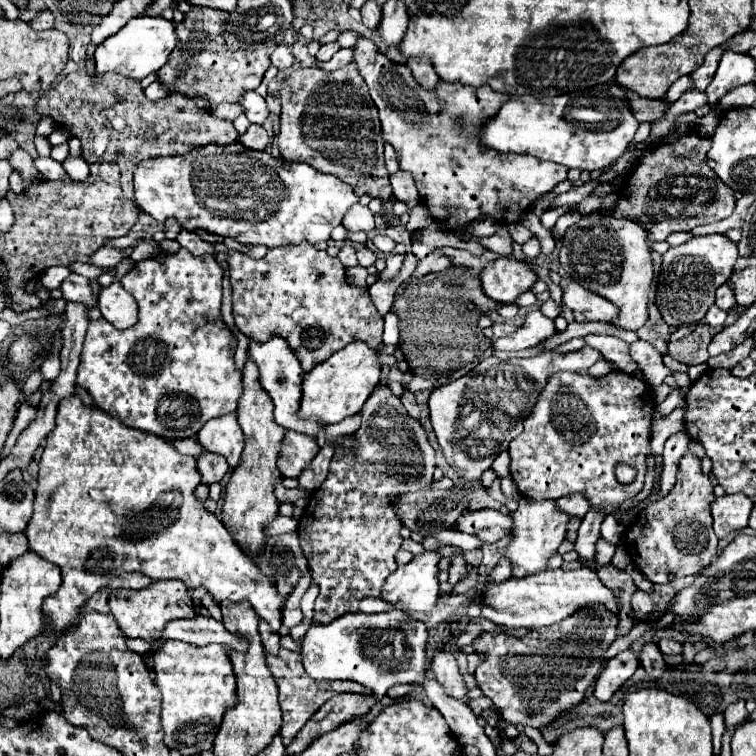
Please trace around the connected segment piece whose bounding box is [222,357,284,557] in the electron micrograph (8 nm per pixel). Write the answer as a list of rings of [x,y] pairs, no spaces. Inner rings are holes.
[[[248,357],[244,365],[244,391],[238,399],[238,423],[244,431],[246,437],[246,447],[242,453],[242,465],[232,471],[232,477],[226,485],[226,497],[222,505],[222,515],[224,515],[224,525],[230,531],[230,535],[240,541],[242,549],[250,551],[252,557],[260,555],[260,545],[266,541],[264,533],[264,523],[272,521],[278,513],[278,499],[274,497],[274,483],[278,481],[280,473],[276,467],[278,459],[278,449],[284,437],[284,429],[274,421],[272,417],[272,401],[262,389],[258,381],[258,367],[254,361]]]

